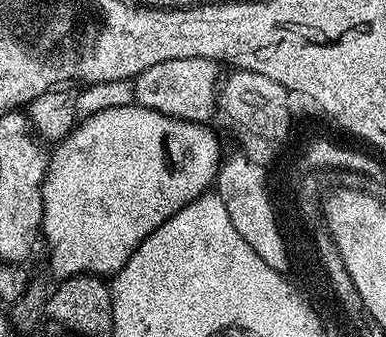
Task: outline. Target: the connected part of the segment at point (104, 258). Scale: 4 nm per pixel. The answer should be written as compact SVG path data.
M139 105L132 107L104 107L101 111L96 111L93 115L88 115L79 120L76 128L67 135L65 139L55 144L48 161L48 172L42 184L42 239L48 242L48 267L57 275L57 280L63 281L75 275L98 275L101 277L114 277L130 261L132 254L146 241L154 229L158 229L178 209L185 207L190 201L194 201L198 196L205 194L209 188L215 184L222 162L220 155L220 139L214 132L200 121L191 119L175 119L169 115L158 113L154 109L146 109Z

